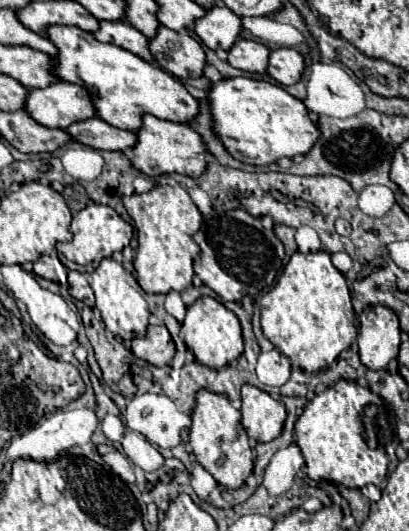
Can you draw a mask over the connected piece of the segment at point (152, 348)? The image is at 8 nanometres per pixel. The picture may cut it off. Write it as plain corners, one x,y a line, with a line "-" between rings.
159,324
159,326
149,326
147,334
143,338
135,338
133,340
133,354
153,366
165,366
173,360
176,348
175,342
171,344
161,344
161,338
171,338
169,330

